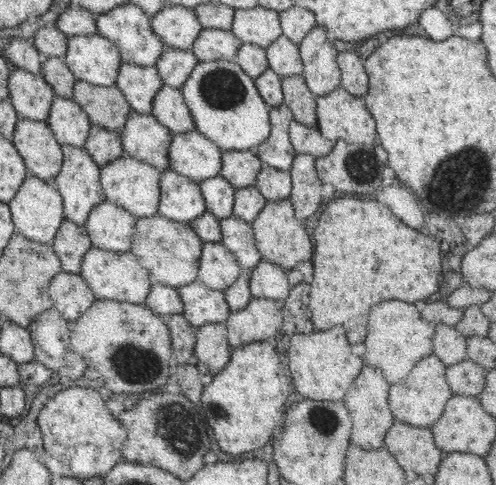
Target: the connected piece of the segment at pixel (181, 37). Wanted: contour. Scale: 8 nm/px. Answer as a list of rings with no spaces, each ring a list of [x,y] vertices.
[[[169,4],[151,16],[151,24],[152,31],[160,36],[166,46],[184,50],[191,50],[196,36],[203,29],[193,9]]]

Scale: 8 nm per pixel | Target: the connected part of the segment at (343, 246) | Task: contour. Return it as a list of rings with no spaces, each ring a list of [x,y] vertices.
[[[351,195],[345,198],[334,198],[329,202],[314,228],[312,263],[314,266],[314,280],[309,292],[311,320],[318,331],[332,329],[338,324],[344,324],[352,316],[368,314],[372,304],[378,304],[388,298],[398,298],[414,303],[432,296],[442,276],[442,255],[436,239],[428,238],[410,226],[406,226],[400,218],[396,218],[384,203],[369,196],[357,199]]]

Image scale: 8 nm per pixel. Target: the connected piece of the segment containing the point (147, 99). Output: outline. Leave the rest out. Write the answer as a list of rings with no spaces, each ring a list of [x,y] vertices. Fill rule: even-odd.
[[[123,63],[118,72],[116,86],[130,103],[131,110],[151,114],[152,100],[164,86],[156,66]]]

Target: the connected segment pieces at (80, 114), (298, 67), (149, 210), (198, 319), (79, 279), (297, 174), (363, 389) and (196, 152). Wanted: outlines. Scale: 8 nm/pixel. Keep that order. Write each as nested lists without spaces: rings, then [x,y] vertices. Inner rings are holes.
[[[56,96],[46,121],[61,145],[84,147],[90,134],[90,119],[86,111],[73,99]]]
[[[284,34],[266,48],[266,57],[269,68],[281,78],[303,75],[304,63],[298,45]]]
[[[125,154],[108,162],[106,166],[100,167],[100,184],[107,200],[122,206],[137,219],[154,216],[158,213],[160,176],[161,171],[157,168]]]
[[[198,278],[176,291],[184,301],[181,314],[195,329],[209,323],[225,324],[231,314],[224,292],[212,290]]]
[[[62,270],[48,284],[48,296],[53,308],[69,322],[80,318],[96,300],[81,274]]]
[[[296,154],[290,168],[292,190],[290,202],[294,205],[294,215],[299,221],[305,221],[320,210],[322,204],[322,181],[314,167],[315,156]]]
[[[363,366],[356,380],[352,382],[346,396],[344,396],[344,405],[351,416],[353,428],[351,431],[351,443],[357,445],[363,450],[380,449],[383,447],[386,436],[391,426],[395,422],[392,409],[388,406],[388,390],[390,384],[384,378],[379,368]]]
[[[196,130],[172,133],[168,161],[168,168],[200,183],[220,175],[223,158],[218,145]]]

